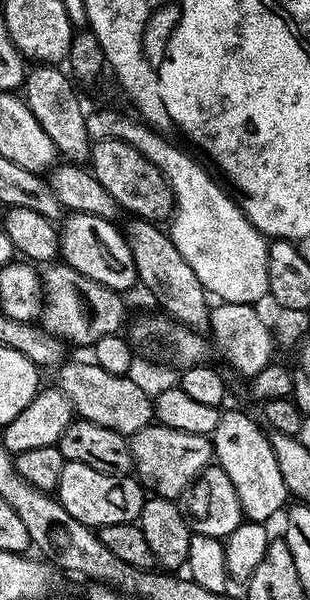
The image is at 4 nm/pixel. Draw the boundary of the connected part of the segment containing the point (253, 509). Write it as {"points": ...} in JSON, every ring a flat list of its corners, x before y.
{"points":[[237,409,231,410,230,413,225,411,211,434,211,440,216,464,221,465,223,471,227,471,227,479,231,479,235,495,239,495,242,514,250,521,269,523,277,512,281,513,286,508,291,496,287,484,283,481,282,472,279,471,278,460,269,442,269,434,258,425]]}

